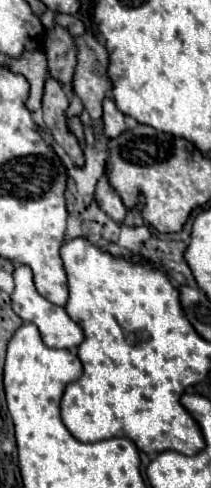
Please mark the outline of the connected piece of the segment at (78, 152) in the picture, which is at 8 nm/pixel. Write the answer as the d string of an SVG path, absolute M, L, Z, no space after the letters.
M48 75L46 85L44 85L42 109L44 109L44 123L52 131L54 141L68 153L68 157L74 161L76 167L82 167L84 165L82 149L80 149L76 137L66 127L66 115L64 113L68 109L68 97L64 93L64 87L50 75Z

